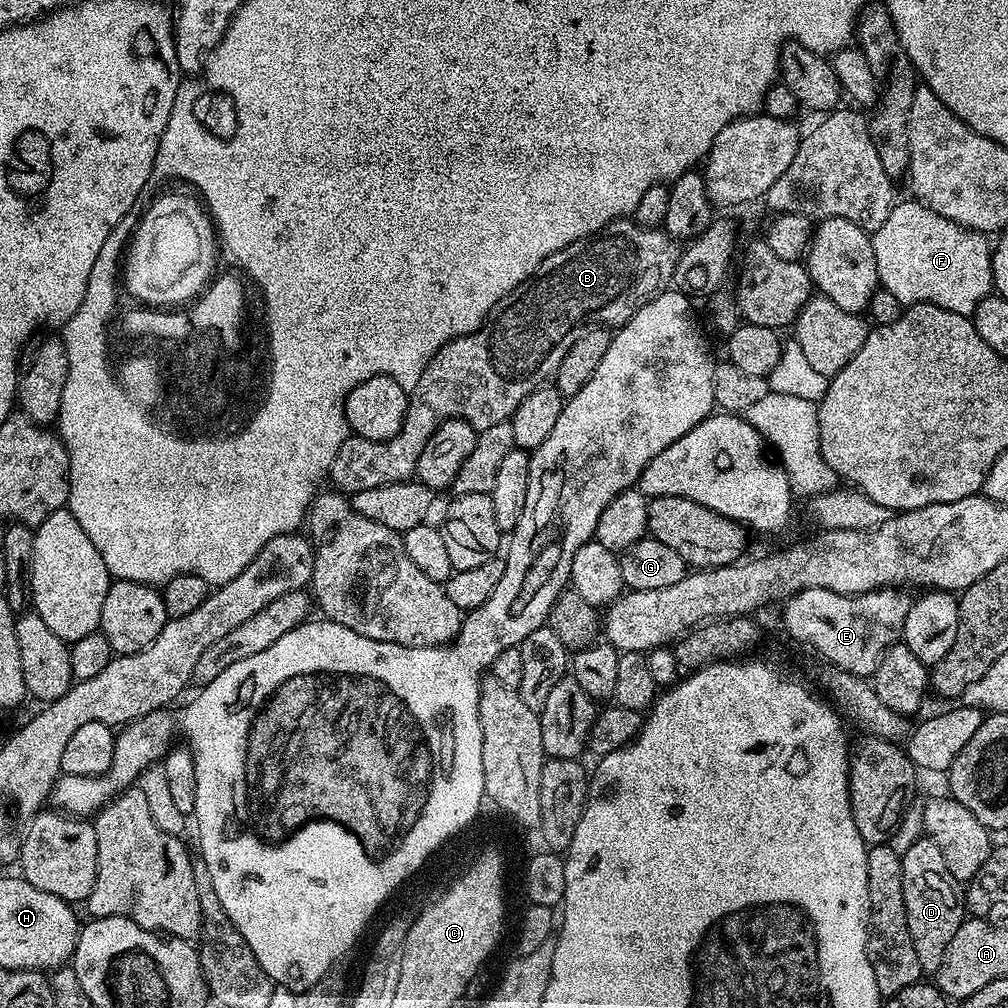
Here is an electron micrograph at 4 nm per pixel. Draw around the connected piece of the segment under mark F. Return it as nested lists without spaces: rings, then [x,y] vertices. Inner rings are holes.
[[[915,198],[907,199],[901,204],[900,201],[893,203],[890,218],[882,222],[877,232],[871,233],[879,287],[894,294],[894,298],[903,306],[933,304],[942,306],[942,310],[971,317],[976,307],[993,291],[993,249],[990,247],[989,237],[985,233],[973,232],[942,218],[942,214],[938,214],[933,208],[927,208]]]

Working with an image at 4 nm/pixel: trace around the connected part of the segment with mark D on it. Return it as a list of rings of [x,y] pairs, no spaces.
[[[921,836],[901,855],[901,860],[910,938],[914,941],[914,951],[918,953],[921,973],[935,974],[942,966],[942,958],[946,958],[946,946],[950,946],[951,939],[966,918],[962,892],[960,894],[959,883],[946,868],[942,850],[934,845],[932,839]]]

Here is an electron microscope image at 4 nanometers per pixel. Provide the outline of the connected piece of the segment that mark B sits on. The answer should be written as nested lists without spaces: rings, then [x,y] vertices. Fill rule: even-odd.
[[[625,218],[616,220],[612,224],[607,224],[601,232],[595,232],[593,236],[587,236],[586,239],[574,242],[570,246],[566,246],[562,250],[547,256],[536,268],[536,272],[532,277],[526,282],[522,282],[509,296],[504,296],[496,303],[495,308],[492,309],[490,322],[477,328],[475,332],[446,342],[440,347],[440,352],[434,354],[434,358],[428,363],[426,370],[422,370],[422,378],[418,378],[417,388],[412,389],[409,395],[403,430],[389,440],[367,440],[352,434],[349,435],[346,442],[342,442],[342,446],[332,463],[330,480],[336,483],[333,485],[339,491],[351,494],[366,490],[370,486],[386,486],[394,482],[413,479],[416,474],[416,467],[418,466],[418,458],[422,458],[422,450],[426,446],[426,442],[430,442],[430,434],[434,434],[434,430],[438,430],[438,426],[447,420],[464,420],[467,424],[471,424],[477,432],[486,430],[486,426],[494,426],[503,420],[511,421],[512,416],[518,410],[518,406],[522,406],[525,398],[535,388],[545,387],[555,377],[558,366],[562,366],[562,358],[566,358],[566,350],[570,350],[570,346],[574,346],[574,342],[578,342],[578,338],[582,338],[582,334],[586,334],[589,328],[611,328],[613,330],[619,328],[620,325],[625,324],[638,310],[642,310],[642,306],[646,306],[655,296],[660,295],[661,292],[665,291],[672,284],[672,275],[681,253],[681,249],[679,247],[676,248],[676,244],[677,241],[660,228],[644,228],[641,224],[637,224],[635,219]]]

